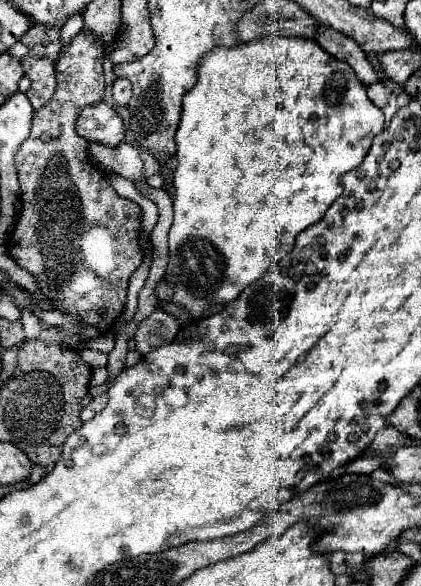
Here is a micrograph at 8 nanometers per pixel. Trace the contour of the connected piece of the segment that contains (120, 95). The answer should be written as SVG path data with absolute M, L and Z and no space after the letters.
M116 79L114 81L114 87L112 87L112 97L114 97L116 105L126 107L128 101L130 101L130 97L132 97L132 85L130 85L130 81Z

